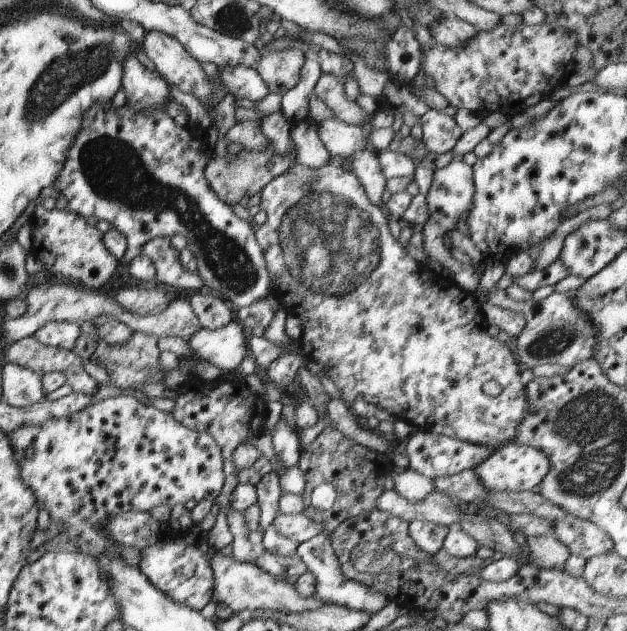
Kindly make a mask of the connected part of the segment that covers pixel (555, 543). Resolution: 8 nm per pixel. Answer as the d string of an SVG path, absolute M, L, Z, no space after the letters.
M552 535L525 537L527 550L533 565L538 568L562 569L568 558L568 550Z

